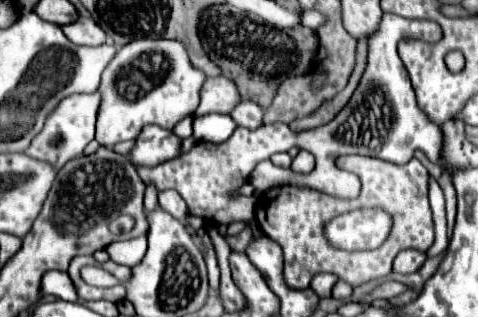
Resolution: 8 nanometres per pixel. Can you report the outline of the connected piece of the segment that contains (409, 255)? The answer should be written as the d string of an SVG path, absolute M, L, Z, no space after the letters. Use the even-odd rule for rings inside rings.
M412 248L402 250L394 260L394 272L404 272L404 274L416 272L424 264L424 260L426 260L426 252L412 250Z

